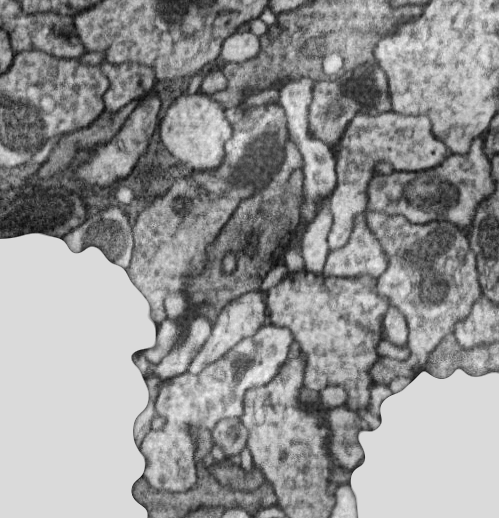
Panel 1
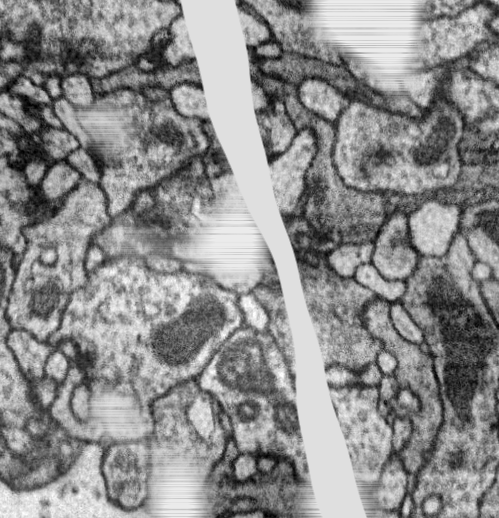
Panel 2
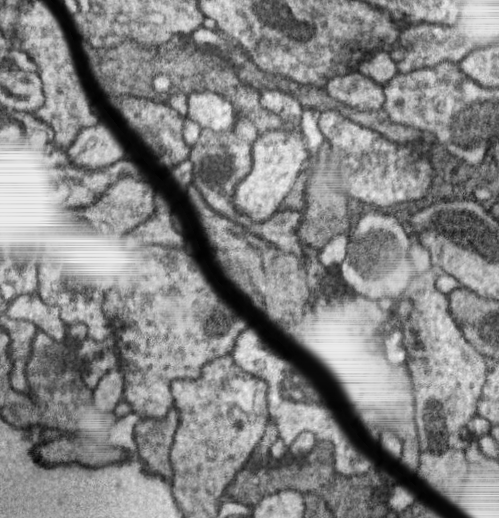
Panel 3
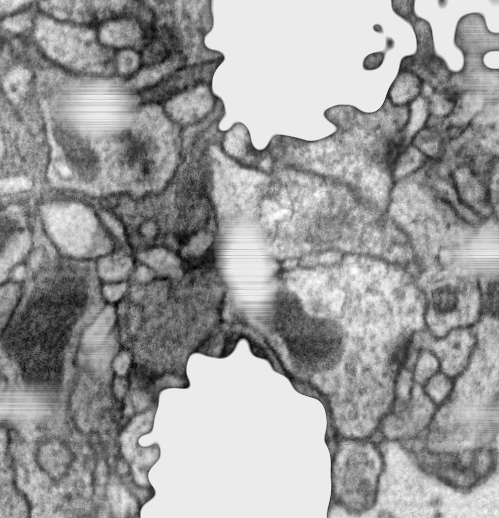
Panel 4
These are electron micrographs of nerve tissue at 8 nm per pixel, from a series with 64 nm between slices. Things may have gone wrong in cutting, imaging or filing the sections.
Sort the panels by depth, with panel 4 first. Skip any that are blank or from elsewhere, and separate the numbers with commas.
4, 2, 3, 1

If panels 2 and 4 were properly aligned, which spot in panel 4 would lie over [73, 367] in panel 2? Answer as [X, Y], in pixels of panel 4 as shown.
[410, 363]

